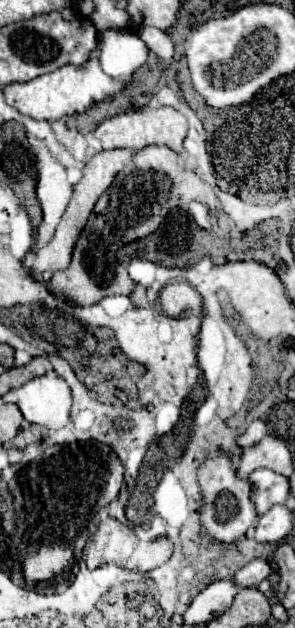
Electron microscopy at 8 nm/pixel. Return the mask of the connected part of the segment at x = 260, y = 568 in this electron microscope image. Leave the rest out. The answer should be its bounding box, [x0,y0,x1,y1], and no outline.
[234,559,270,589]

